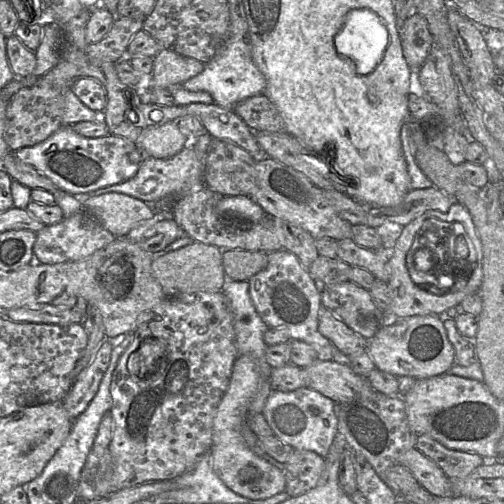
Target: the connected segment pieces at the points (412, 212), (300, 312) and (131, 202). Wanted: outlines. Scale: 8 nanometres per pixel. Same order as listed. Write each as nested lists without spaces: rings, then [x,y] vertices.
[[[435,187],[410,190],[396,206],[367,205],[367,225],[378,228],[393,222],[405,226],[426,211],[446,212],[456,202],[455,197]]]
[[[285,249],[269,252],[267,266],[252,276],[248,283],[255,310],[268,327],[286,329],[291,340],[310,344],[323,360],[349,364],[348,357],[319,332],[318,317],[322,308],[320,285],[293,253]]]
[[[121,193],[83,198],[82,209],[91,214],[114,237],[126,236],[134,227],[163,216],[152,205]]]

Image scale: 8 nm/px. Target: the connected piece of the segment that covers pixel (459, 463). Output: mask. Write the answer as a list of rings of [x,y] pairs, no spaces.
[[[420,435],[416,448],[431,459],[452,481],[468,476],[486,460],[472,452],[448,449],[427,435]]]

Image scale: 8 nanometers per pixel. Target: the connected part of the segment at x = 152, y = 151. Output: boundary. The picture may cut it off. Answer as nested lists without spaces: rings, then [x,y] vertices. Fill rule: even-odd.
[[[177,122],[145,128],[138,139],[143,152],[158,159],[171,158],[190,143],[191,140],[180,132]]]

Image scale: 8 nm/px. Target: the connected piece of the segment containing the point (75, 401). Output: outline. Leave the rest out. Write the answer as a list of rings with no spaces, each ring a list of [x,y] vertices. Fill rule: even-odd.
[[[105,340],[94,360],[76,378],[72,388],[63,399],[64,407],[72,420],[85,411],[98,392],[100,382],[108,369],[113,345]]]

